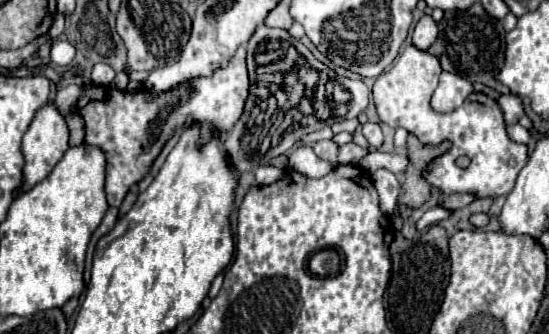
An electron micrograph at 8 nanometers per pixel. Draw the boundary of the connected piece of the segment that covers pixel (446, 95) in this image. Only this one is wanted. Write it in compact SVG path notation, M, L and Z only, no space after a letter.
M443 72L439 78L439 86L431 98L431 108L439 114L447 114L453 112L455 108L459 108L463 104L463 100L473 92L473 86L469 80L451 74L451 72Z

